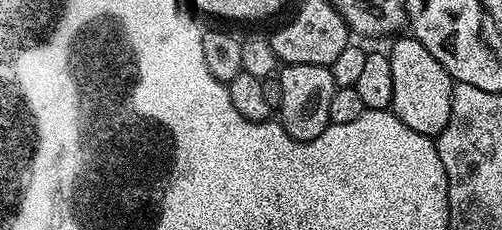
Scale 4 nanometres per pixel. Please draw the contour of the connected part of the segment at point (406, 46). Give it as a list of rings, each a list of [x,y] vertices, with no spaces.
[[[406,34],[403,40],[388,48],[392,66],[392,111],[412,130],[436,138],[448,126],[452,114],[452,94],[455,81],[448,70],[432,58],[432,54],[413,35]]]

